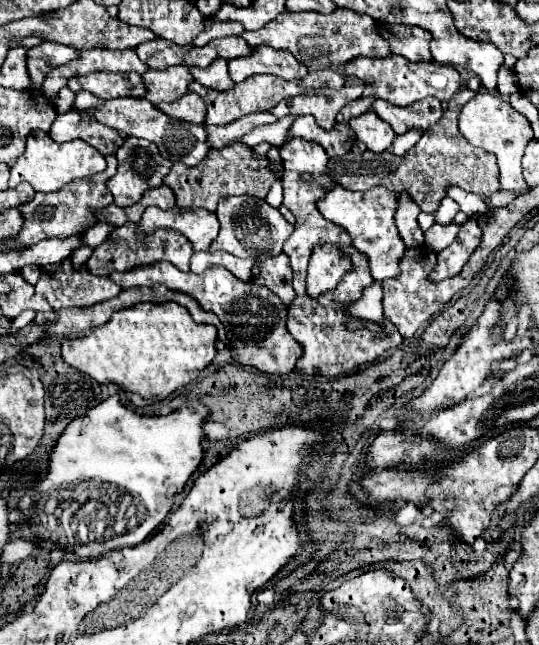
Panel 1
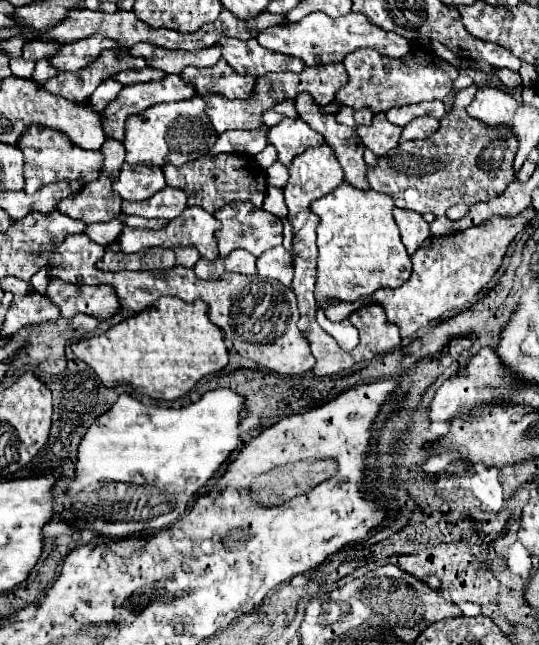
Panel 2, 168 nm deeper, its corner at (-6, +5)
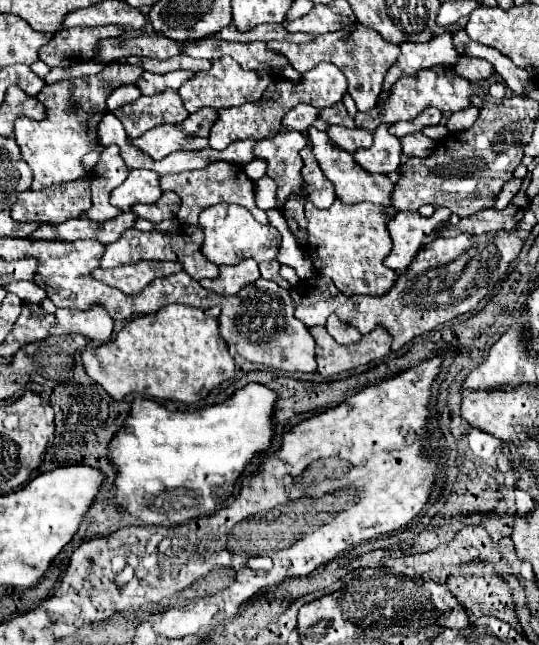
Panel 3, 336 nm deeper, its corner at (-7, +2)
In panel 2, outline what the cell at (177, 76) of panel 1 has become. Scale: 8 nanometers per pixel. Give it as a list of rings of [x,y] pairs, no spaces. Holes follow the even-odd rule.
[[[170,74],[160,82],[146,82],[138,86],[124,86],[114,102],[102,112],[102,128],[108,138],[124,138],[126,118],[140,114],[142,110],[160,102],[180,102],[194,98],[194,88],[186,84],[180,76]]]

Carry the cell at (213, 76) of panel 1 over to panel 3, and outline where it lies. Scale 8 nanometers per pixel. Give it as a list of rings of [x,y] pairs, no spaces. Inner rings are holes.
[[[221,57],[219,61],[213,61],[213,67],[209,71],[199,71],[191,79],[187,79],[179,87],[179,95],[185,103],[185,109],[189,113],[199,111],[201,107],[213,107],[213,109],[223,109],[223,107],[237,107],[245,103],[259,101],[263,91],[267,89],[271,77],[267,73],[255,73],[255,71],[243,71],[235,59],[231,57]]]

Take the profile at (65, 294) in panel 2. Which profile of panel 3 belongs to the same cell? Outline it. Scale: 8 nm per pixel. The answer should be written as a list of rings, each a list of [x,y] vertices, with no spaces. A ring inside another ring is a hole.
[[[91,305],[89,309],[57,309],[57,323],[53,325],[53,335],[63,333],[81,333],[95,341],[109,341],[113,333],[113,319],[109,317],[103,305]]]

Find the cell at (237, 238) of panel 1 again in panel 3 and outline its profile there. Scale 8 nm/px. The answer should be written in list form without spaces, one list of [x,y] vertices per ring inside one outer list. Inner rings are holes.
[[[233,203],[211,205],[199,215],[199,225],[205,231],[205,241],[201,251],[215,265],[235,265],[249,257],[255,259],[257,263],[273,261],[279,253],[279,245],[281,245],[279,231],[271,225],[263,225],[255,221],[253,215],[241,205],[233,205]]]

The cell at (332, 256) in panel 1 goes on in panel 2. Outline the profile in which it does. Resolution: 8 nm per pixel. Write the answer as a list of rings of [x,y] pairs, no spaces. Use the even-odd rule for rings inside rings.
[[[340,184],[330,194],[314,200],[310,210],[320,218],[316,228],[318,257],[314,294],[319,305],[316,320],[342,349],[352,351],[359,343],[357,328],[348,319],[338,323],[328,320],[324,306],[336,300],[354,302],[356,298],[372,296],[378,288],[398,288],[410,276],[410,256],[392,218],[394,200],[388,194],[364,192],[350,184]]]

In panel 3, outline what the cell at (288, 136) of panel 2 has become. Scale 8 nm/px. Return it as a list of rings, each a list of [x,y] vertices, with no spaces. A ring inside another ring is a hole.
[[[281,127],[275,137],[269,137],[267,141],[257,141],[255,145],[255,157],[267,159],[267,175],[277,181],[277,197],[279,205],[283,207],[285,199],[291,193],[301,191],[301,155],[299,151],[307,147],[307,137],[295,129]]]

